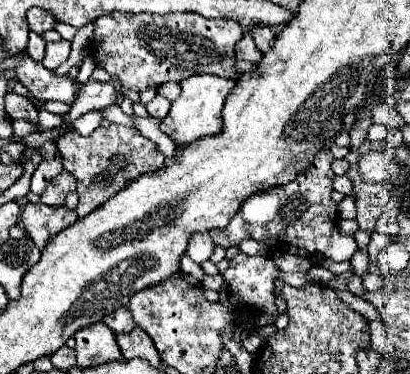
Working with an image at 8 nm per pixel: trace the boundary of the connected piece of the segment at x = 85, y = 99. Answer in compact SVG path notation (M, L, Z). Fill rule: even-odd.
M87 80L83 88L79 88L75 102L71 104L71 112L67 114L67 120L77 120L79 116L91 112L91 110L101 110L107 108L115 102L115 88L107 82L97 82L97 80Z

